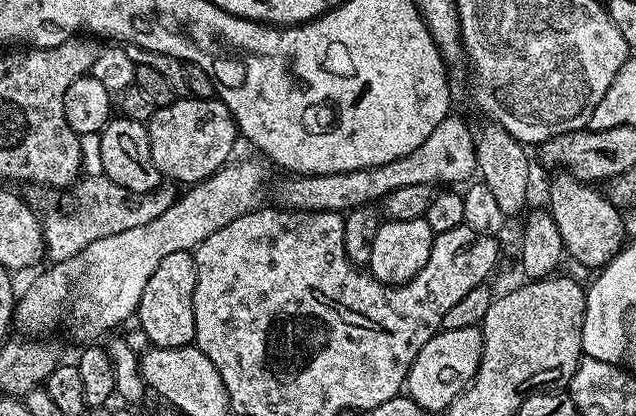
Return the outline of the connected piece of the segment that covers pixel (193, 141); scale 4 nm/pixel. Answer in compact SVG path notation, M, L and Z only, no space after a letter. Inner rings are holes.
M178 97L167 107L159 107L148 124L152 161L158 172L175 184L193 185L231 162L234 142L239 142L238 126L222 100Z

